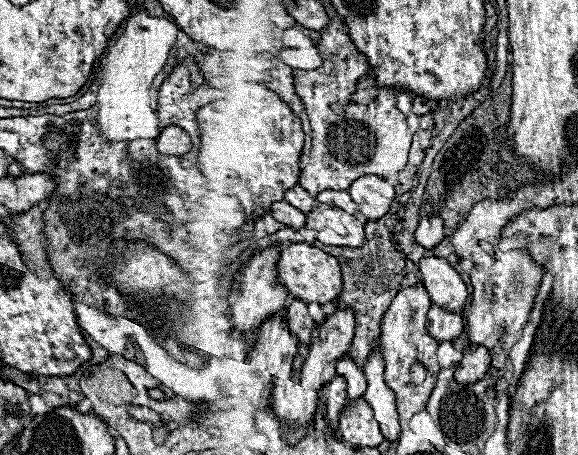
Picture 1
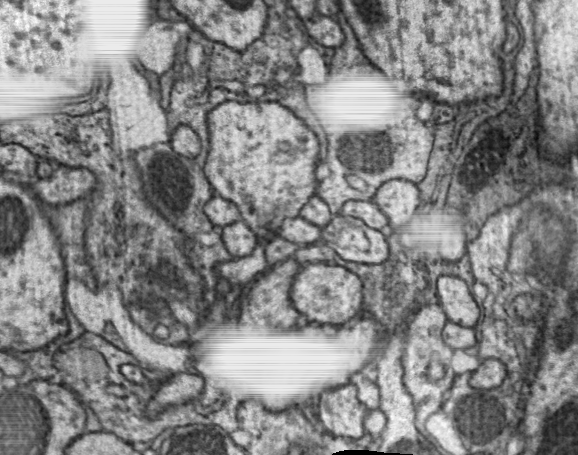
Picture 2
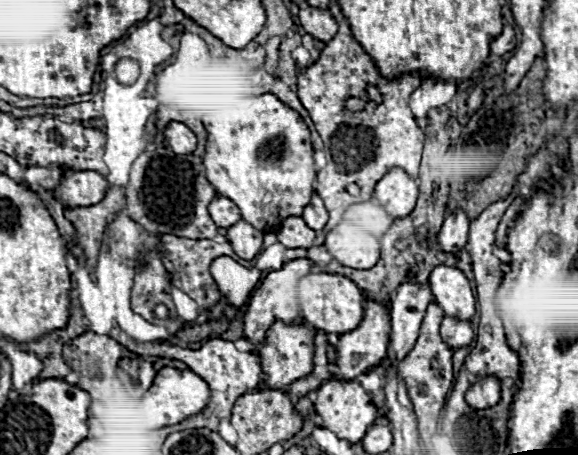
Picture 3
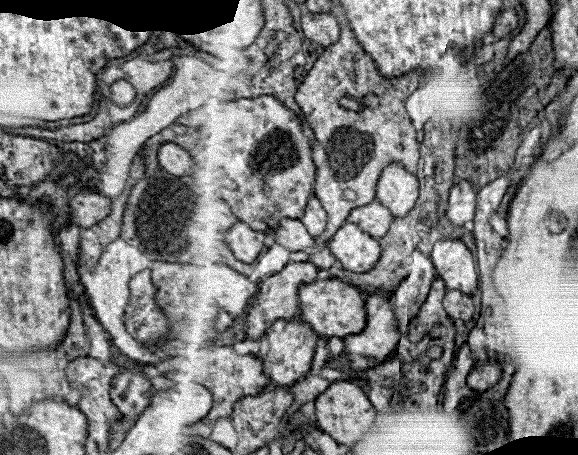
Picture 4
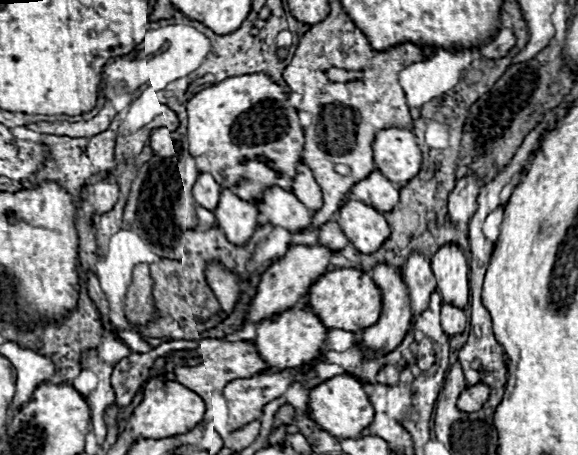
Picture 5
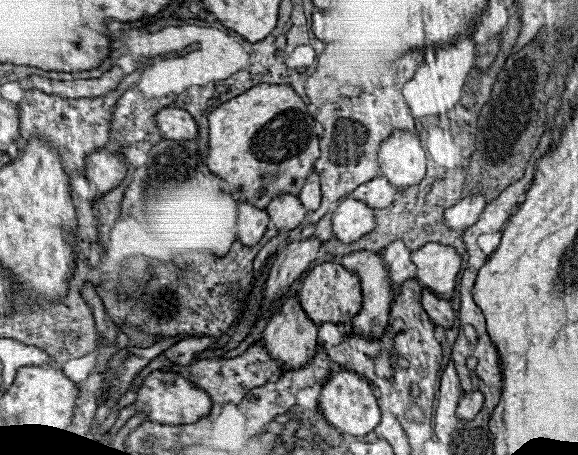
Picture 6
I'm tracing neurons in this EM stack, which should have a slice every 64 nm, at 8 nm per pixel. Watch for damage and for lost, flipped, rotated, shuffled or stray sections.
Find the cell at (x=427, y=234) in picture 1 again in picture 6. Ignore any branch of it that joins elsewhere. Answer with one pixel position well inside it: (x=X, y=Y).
(x=460, y=217)

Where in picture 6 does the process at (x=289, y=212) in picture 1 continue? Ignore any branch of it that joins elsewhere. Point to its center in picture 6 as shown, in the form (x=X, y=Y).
(x=286, y=213)

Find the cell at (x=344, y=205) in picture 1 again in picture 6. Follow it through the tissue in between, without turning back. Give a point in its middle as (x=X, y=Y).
(x=378, y=193)

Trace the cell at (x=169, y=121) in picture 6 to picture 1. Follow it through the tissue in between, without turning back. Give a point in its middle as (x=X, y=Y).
(x=172, y=141)

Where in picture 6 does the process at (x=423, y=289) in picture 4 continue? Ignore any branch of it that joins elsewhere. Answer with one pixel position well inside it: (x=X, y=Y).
(x=397, y=257)

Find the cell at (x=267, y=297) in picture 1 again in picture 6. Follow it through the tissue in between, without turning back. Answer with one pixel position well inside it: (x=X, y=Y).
(x=293, y=262)

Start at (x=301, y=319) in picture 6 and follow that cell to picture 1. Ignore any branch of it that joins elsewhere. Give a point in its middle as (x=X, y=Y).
(x=296, y=398)

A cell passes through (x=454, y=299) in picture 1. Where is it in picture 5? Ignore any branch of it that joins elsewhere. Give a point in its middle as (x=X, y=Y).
(x=451, y=269)

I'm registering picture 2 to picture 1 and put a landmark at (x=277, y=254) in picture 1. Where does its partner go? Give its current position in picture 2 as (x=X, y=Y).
(x=289, y=278)

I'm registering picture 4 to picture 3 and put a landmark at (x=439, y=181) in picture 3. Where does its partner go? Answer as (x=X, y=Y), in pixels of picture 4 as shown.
(x=442, y=159)

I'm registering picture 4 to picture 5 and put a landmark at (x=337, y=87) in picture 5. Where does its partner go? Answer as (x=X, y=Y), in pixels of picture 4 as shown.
(x=347, y=113)

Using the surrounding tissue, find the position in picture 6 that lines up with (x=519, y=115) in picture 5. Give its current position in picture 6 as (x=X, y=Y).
(x=520, y=138)

